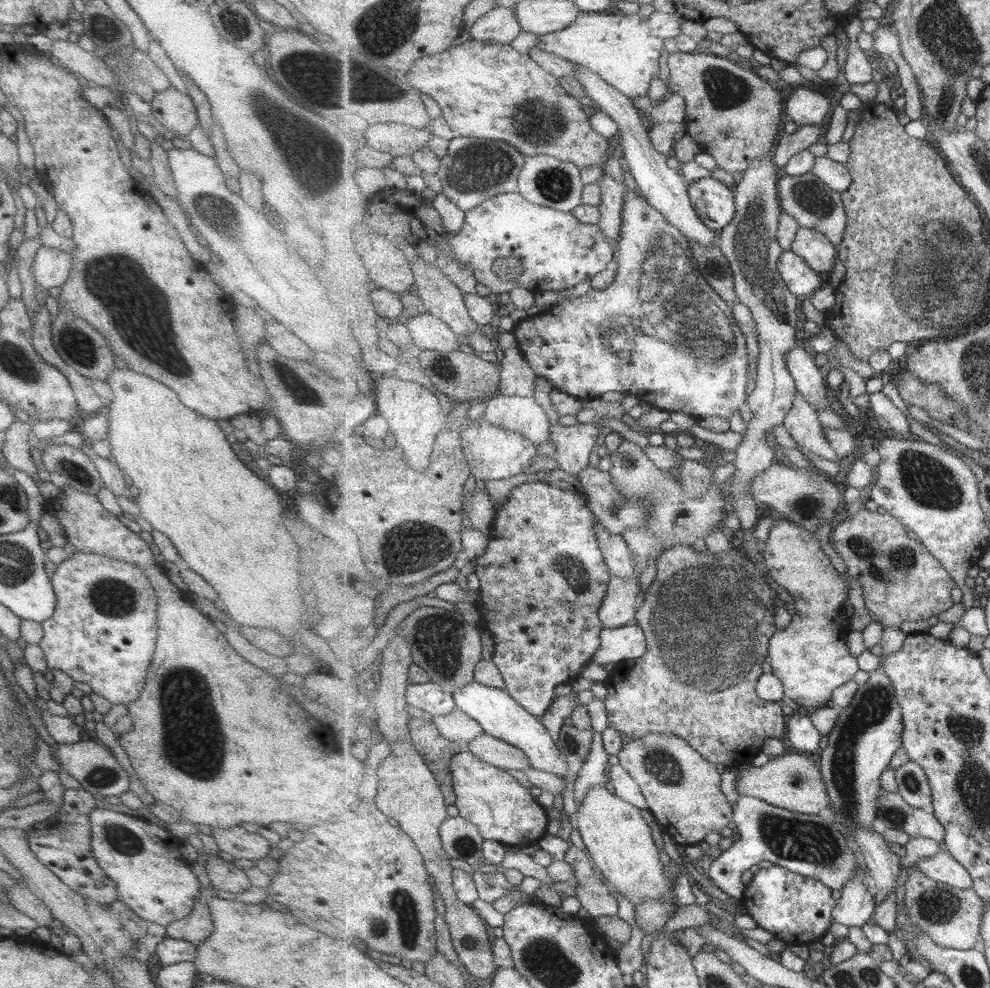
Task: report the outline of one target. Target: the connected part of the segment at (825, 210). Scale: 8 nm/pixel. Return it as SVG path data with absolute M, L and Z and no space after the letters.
M814 172L801 176L785 175L779 180L779 198L782 211L793 216L803 228L818 230L839 246L844 240L848 215L842 199L842 193L833 190Z

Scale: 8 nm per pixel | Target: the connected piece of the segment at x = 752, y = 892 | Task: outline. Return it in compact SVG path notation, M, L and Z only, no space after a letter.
M772 864L753 875L741 902L757 926L788 945L805 945L819 941L831 928L838 900L833 898L831 889L821 879L806 877Z

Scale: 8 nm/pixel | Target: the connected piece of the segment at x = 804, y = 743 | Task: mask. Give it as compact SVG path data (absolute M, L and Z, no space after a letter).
M800 711L788 718L787 738L791 746L807 752L820 752L820 730L813 724L810 714L802 714Z

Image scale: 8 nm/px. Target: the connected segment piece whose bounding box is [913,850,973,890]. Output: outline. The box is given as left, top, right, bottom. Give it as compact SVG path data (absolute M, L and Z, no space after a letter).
M939 850L936 855L930 857L923 856L917 860L913 867L937 882L944 882L963 890L973 888L971 873L949 850Z

